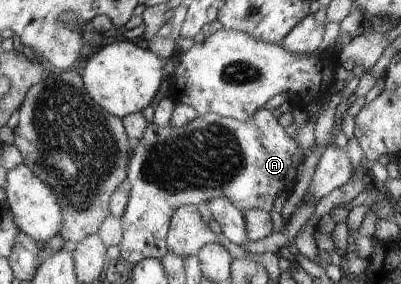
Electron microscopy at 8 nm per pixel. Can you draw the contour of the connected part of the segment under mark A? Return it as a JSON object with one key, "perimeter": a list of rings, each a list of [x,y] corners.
{"perimeter":[[[264,107],[258,109],[253,119],[244,122],[232,117],[220,116],[219,114],[213,112],[203,114],[202,116],[198,115],[195,119],[193,119],[193,121],[187,123],[187,125],[178,128],[172,126],[170,123],[166,126],[160,126],[151,122],[145,128],[143,137],[133,146],[130,155],[129,170],[126,176],[127,181],[130,183],[130,194],[125,211],[121,217],[124,227],[123,239],[118,245],[121,257],[123,257],[125,261],[129,261],[131,265],[135,265],[141,260],[145,260],[147,258],[160,260],[163,256],[165,256],[169,252],[169,247],[166,245],[166,237],[169,235],[170,221],[173,219],[176,209],[179,209],[184,205],[195,204],[197,206],[197,204],[201,203],[202,200],[211,201],[215,198],[226,197],[229,198],[243,212],[250,209],[262,209],[270,212],[273,207],[273,202],[277,199],[277,197],[285,192],[289,195],[293,191],[293,185],[295,185],[296,182],[297,166],[305,160],[309,154],[310,149],[302,150],[299,145],[297,145],[297,142],[291,138],[287,132],[285,132],[284,126],[277,118],[277,113],[267,110]]]}

